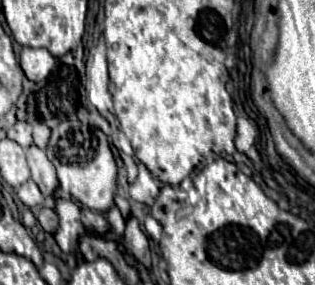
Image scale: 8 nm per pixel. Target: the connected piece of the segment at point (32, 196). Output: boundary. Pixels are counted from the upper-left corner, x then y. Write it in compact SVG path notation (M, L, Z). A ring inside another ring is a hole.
M28 180L28 182L24 182L20 188L18 188L18 198L26 204L26 206L40 206L42 202L44 202L44 196L42 196L42 192L38 190L38 186L32 182L32 180Z

